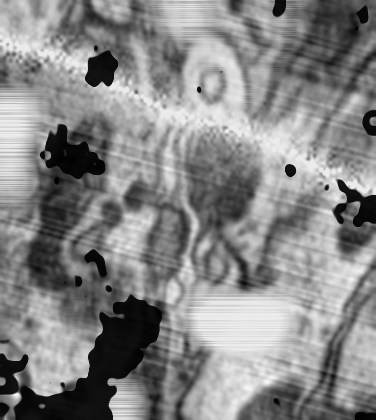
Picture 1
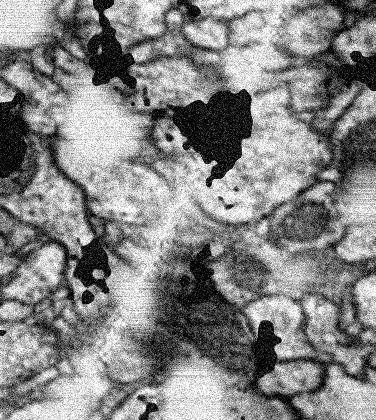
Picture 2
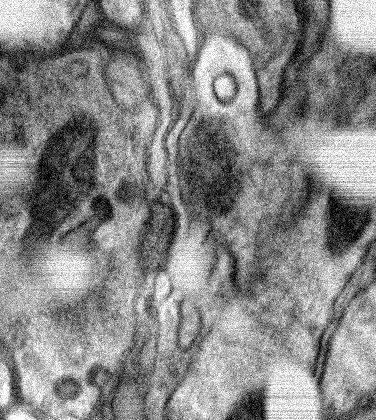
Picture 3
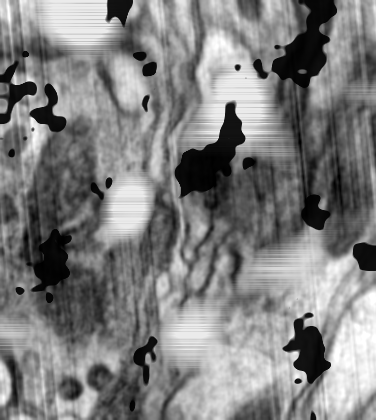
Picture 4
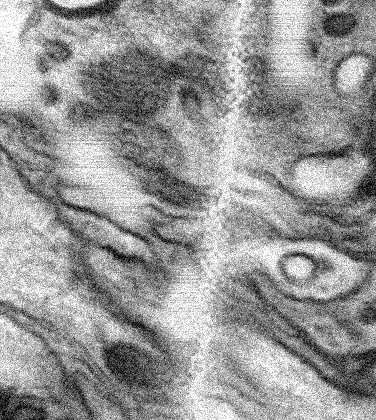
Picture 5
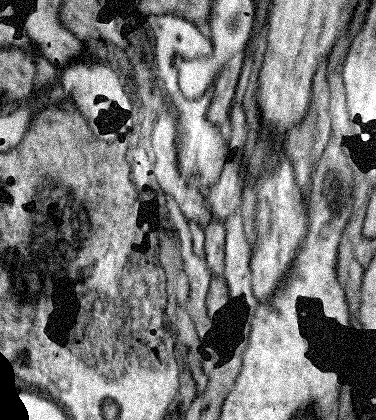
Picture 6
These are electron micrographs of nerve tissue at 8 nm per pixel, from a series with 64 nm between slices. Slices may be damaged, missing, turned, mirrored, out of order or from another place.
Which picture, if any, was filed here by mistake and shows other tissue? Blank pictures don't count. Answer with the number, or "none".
2

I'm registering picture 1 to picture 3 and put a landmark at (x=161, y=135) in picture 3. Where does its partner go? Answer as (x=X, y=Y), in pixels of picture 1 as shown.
(x=173, y=136)

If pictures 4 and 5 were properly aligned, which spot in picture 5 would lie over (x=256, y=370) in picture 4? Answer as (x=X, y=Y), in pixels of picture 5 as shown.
(x=15, y=246)

